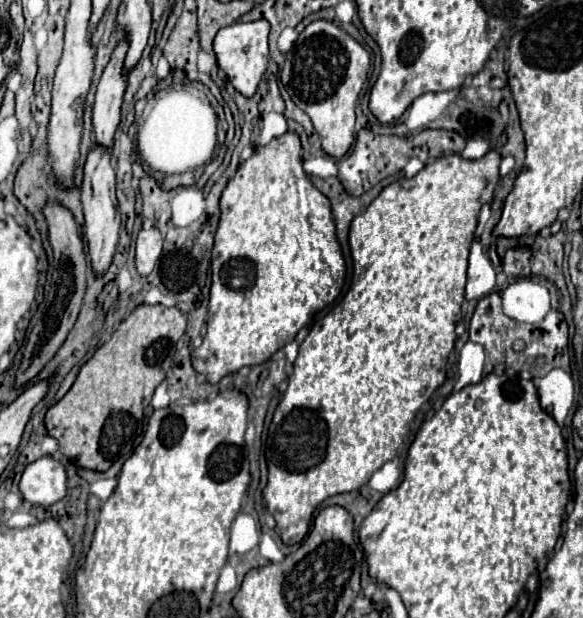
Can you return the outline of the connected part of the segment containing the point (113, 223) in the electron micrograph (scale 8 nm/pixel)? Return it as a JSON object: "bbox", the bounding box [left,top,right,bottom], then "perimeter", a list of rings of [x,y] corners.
{"bbox":[82,144,120,278],"perimeter":[[[94,144],[92,152],[88,154],[86,166],[84,166],[84,182],[82,182],[82,206],[84,206],[84,236],[88,240],[88,250],[90,250],[90,260],[96,278],[104,276],[106,270],[112,264],[114,250],[118,244],[118,232],[120,232],[120,212],[118,212],[118,200],[114,194],[116,178],[114,178],[114,168],[110,162],[110,154],[106,148]]]}

